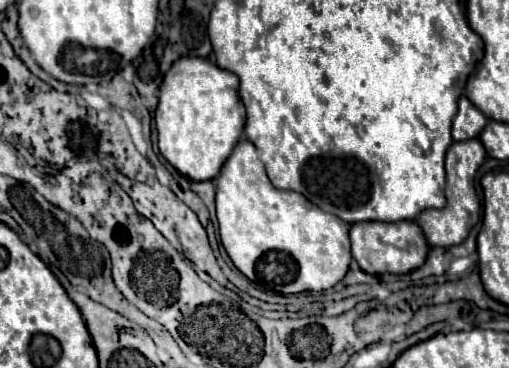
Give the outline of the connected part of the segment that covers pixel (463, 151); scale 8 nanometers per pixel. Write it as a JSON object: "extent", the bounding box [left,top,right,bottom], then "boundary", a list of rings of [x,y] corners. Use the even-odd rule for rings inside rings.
{"extent":[416,139,486,247],"boundary":[[[480,139],[456,141],[450,145],[446,153],[446,201],[448,203],[442,209],[426,209],[416,219],[416,223],[422,227],[430,245],[436,245],[436,247],[458,245],[466,239],[468,231],[478,221],[480,201],[474,189],[474,175],[478,167],[484,163],[484,159],[486,159],[486,151],[484,151],[484,145],[480,145]]]}

